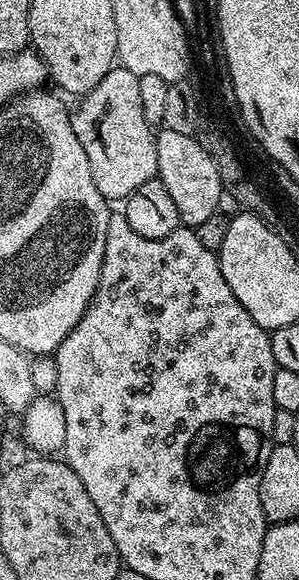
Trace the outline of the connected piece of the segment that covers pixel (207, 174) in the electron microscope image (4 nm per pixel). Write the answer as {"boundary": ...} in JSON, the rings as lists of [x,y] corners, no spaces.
{"boundary":[[[163,127],[155,138],[157,143],[157,179],[165,183],[165,191],[177,206],[177,215],[184,226],[194,227],[205,223],[220,212],[219,200],[224,200],[225,190],[217,163],[208,155],[198,136],[181,135],[181,131]]]}

